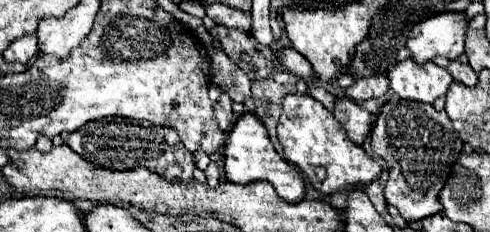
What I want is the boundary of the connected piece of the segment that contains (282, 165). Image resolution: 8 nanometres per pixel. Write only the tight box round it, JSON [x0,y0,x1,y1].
[224,114,306,204]

